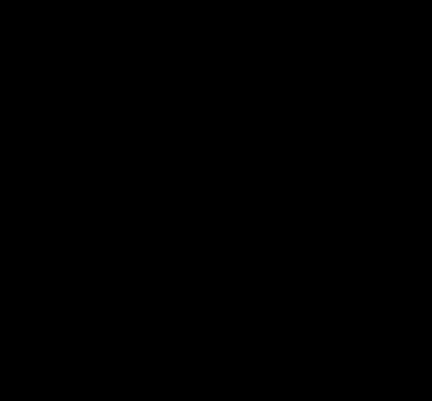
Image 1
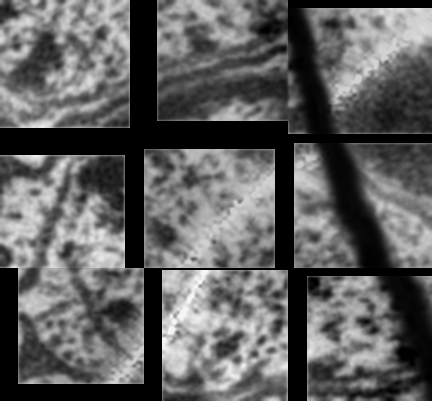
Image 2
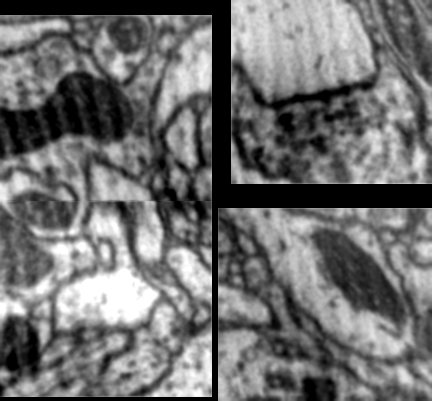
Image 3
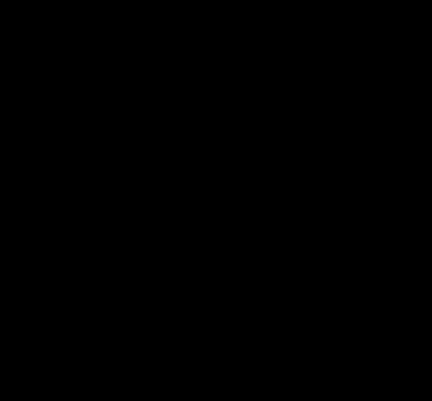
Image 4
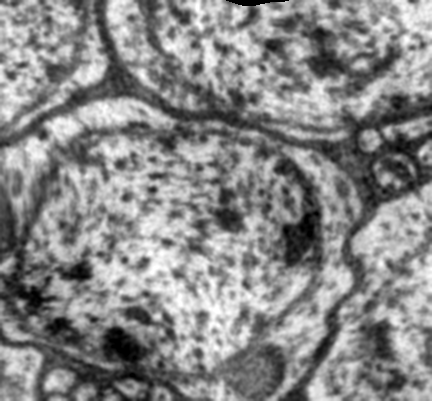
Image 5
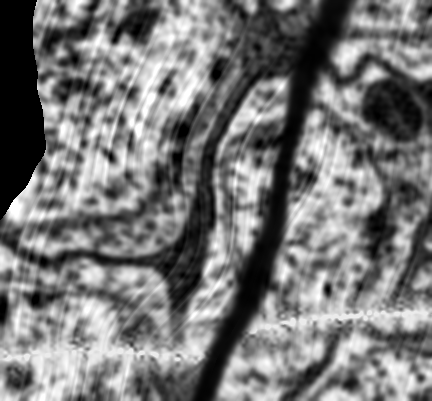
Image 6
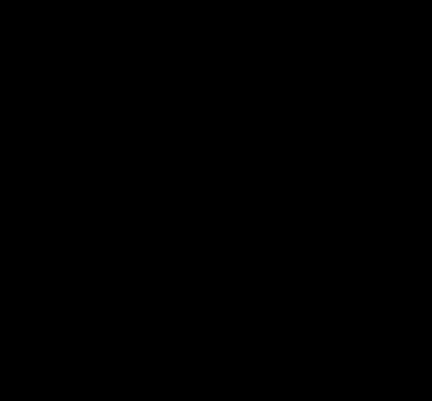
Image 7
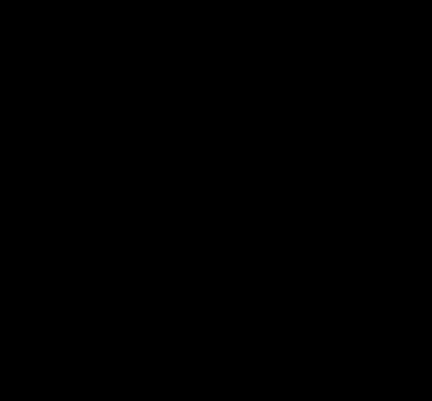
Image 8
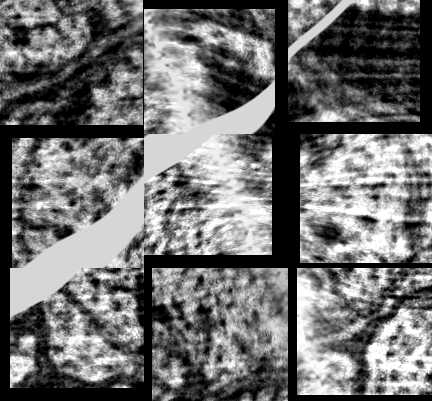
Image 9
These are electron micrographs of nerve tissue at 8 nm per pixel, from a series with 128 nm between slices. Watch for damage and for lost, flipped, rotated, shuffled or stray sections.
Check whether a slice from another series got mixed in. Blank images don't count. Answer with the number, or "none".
3

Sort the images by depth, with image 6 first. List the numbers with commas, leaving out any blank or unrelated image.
6, 5, 9, 2

